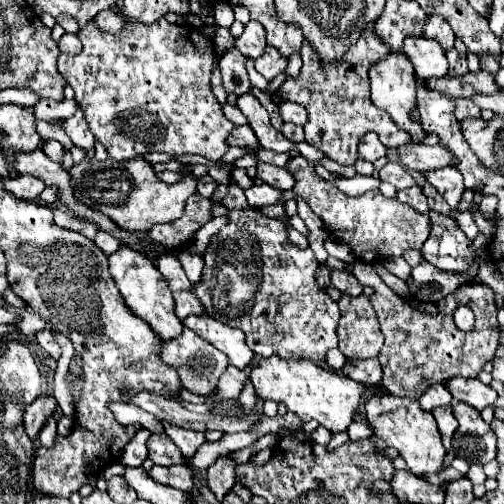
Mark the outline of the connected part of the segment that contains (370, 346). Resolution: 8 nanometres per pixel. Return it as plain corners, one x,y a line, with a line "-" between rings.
342,294
338,308
342,314
338,324
338,350
348,360
378,356
382,348
382,334
370,298
366,294

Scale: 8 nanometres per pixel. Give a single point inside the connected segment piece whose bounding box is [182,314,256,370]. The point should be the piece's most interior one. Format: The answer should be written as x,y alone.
231,341

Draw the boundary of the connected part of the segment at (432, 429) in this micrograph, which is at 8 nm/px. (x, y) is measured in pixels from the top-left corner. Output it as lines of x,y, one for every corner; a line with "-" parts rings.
374,394
366,400
366,418
374,430
374,436
390,448
396,448
400,458
406,462
406,470
414,476
426,476
444,468
448,450
444,448
436,420
430,412
422,410
416,400
398,398
392,394

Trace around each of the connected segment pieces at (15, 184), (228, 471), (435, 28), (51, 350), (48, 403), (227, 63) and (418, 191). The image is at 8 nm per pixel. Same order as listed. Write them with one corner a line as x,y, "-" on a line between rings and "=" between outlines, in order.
18,176
18,178
6,178
4,180
6,190
10,190
16,198
22,200
36,200
38,194
46,188
42,182
38,182
38,178
30,178
30,176
=
220,456
210,468
208,468
208,488
216,494
218,500
232,490
236,482
236,466
238,462
232,460
230,456
=
428,16
424,36
426,36
428,40
436,40
442,50
454,48
454,40
456,40
456,38
454,38
454,32
450,30
450,26
448,26
446,22
442,22
442,18
430,18
430,16
=
42,330
42,332
38,332
38,334
36,334
36,340
38,340
38,344
50,354
50,358
58,360
58,358
62,356
62,350
60,350
60,346
58,346
58,342
54,340
54,336
52,336
50,330
=
52,396
36,398
32,404
26,406
26,410
24,410
24,432
28,434
30,440
34,440
38,436
38,432
46,424
46,420
52,416
54,408
56,408
56,400
=
232,48
228,50
222,58
220,58
220,72
222,72
222,82
226,92
234,92
234,94
246,94
250,92
252,84
248,80
248,72
246,72
246,56
238,50
=
410,186
406,190
398,190
396,192
396,198
408,206
412,206
414,210
420,210
420,214
426,214
430,208
428,208
428,202
426,202
426,196
422,192
422,188
418,186

